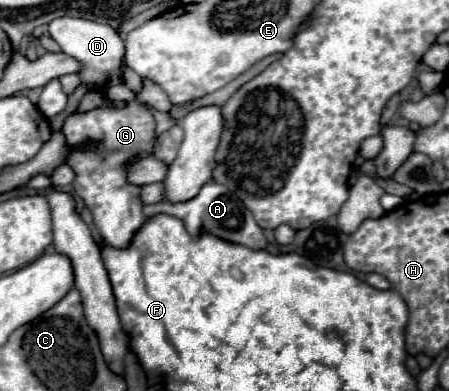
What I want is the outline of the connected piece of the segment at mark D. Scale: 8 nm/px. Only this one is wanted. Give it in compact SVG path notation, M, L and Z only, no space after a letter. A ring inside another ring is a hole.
M62 16L62 18L54 18L48 24L48 34L52 40L56 40L60 44L62 52L66 52L68 56L72 56L84 64L84 68L80 70L82 82L96 84L98 88L106 88L110 84L122 82L120 64L122 64L122 56L124 56L124 42L118 36L118 32L112 30L110 26L104 26L98 22L88 22L84 18Z

